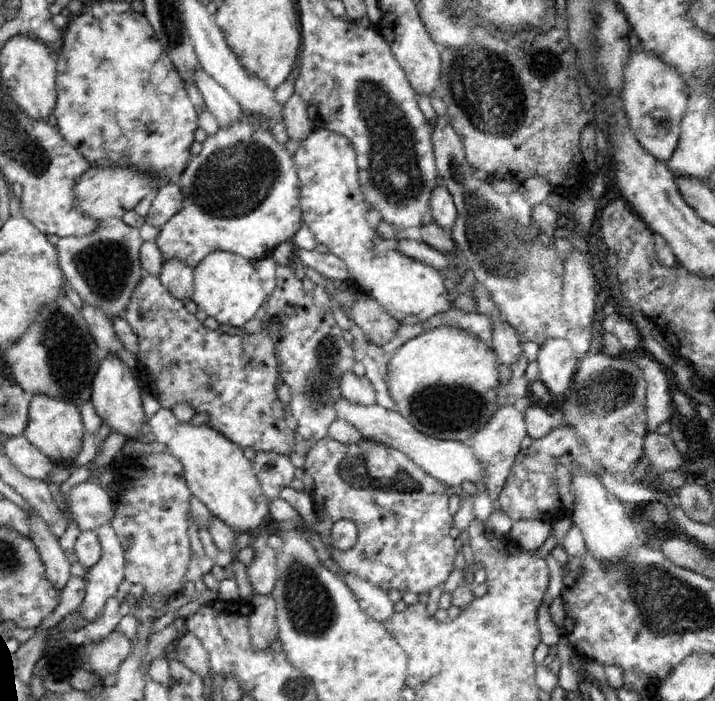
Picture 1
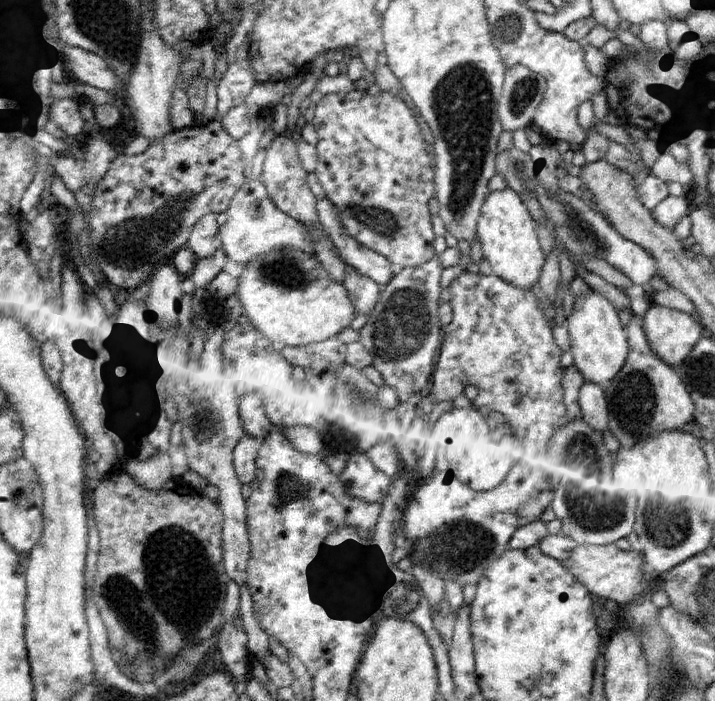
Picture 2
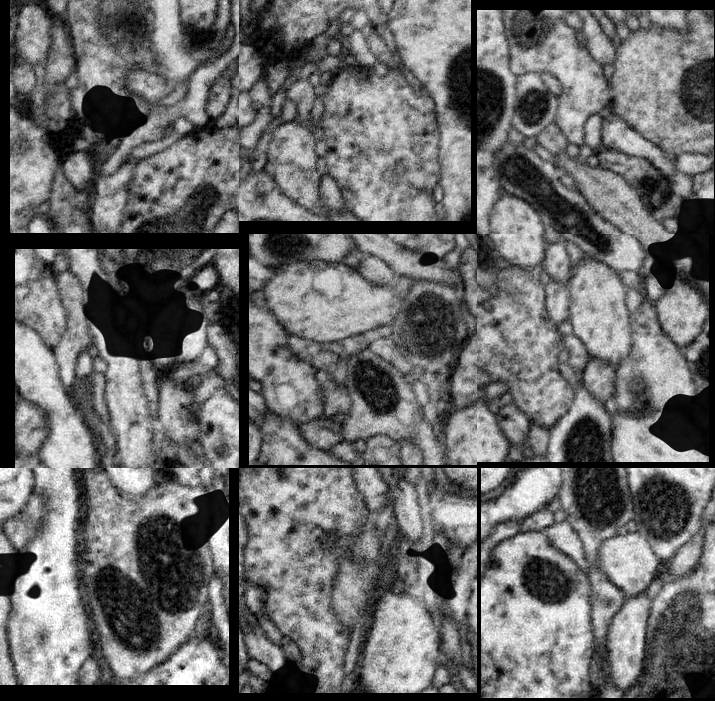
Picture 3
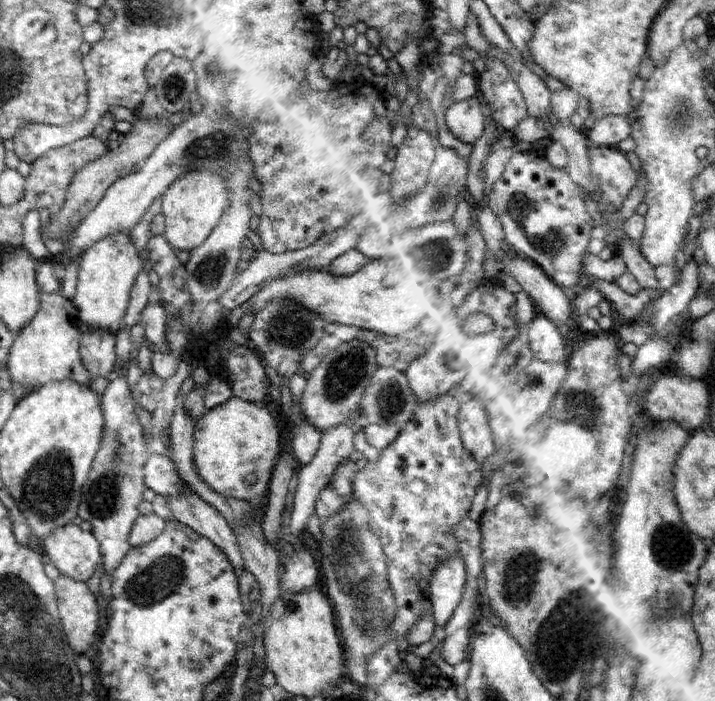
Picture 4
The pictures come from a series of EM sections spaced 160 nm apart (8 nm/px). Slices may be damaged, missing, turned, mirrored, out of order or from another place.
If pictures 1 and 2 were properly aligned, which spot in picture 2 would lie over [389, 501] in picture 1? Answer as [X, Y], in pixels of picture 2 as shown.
[356, 195]

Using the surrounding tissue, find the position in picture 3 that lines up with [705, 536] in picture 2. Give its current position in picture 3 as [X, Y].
[701, 531]

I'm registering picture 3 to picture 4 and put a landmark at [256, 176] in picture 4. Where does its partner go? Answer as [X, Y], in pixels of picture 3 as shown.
[448, 169]

